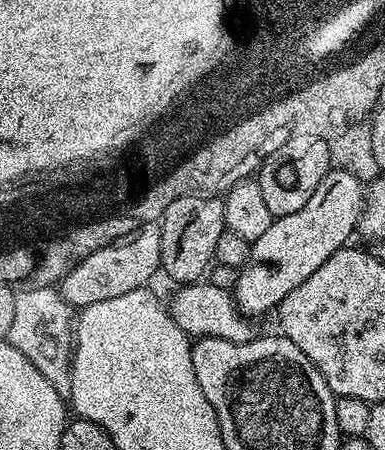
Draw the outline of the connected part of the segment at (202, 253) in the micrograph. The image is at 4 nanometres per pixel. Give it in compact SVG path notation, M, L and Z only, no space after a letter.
M190 195L172 204L160 230L160 268L164 269L177 285L195 284L214 263L214 250L218 238L224 233L224 201L220 196Z

